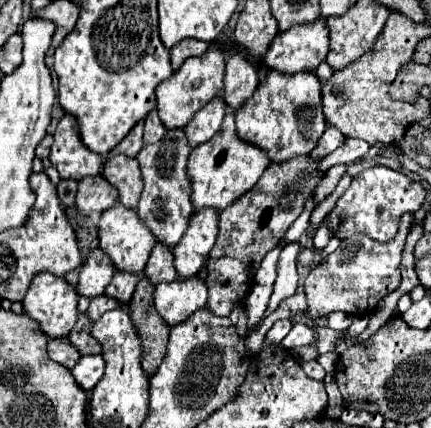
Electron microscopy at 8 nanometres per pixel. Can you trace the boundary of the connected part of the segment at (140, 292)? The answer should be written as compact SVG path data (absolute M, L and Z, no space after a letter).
M140 276L128 310L142 338L142 366L148 374L154 374L166 354L170 326L166 326L166 322L158 318L158 310L154 310L154 286L146 282L146 276Z

